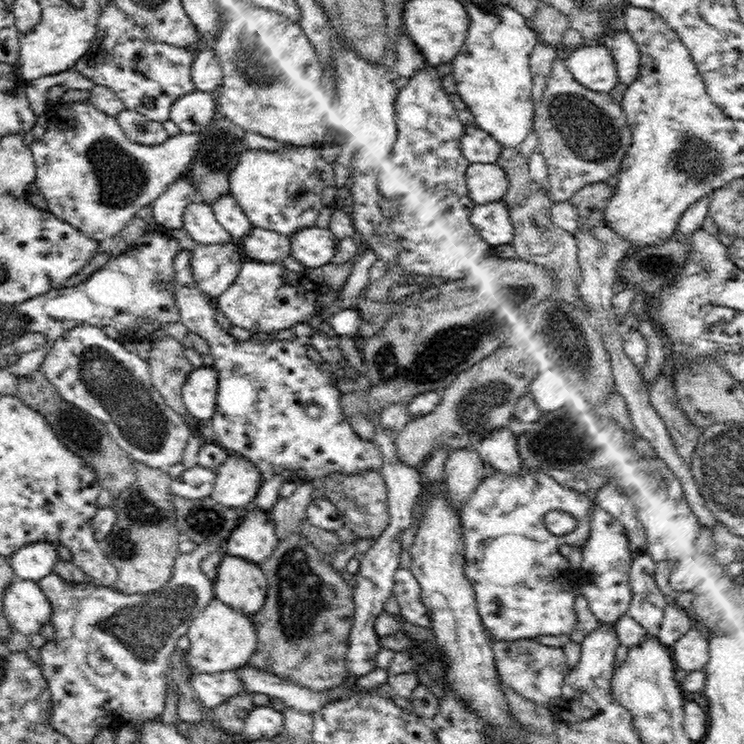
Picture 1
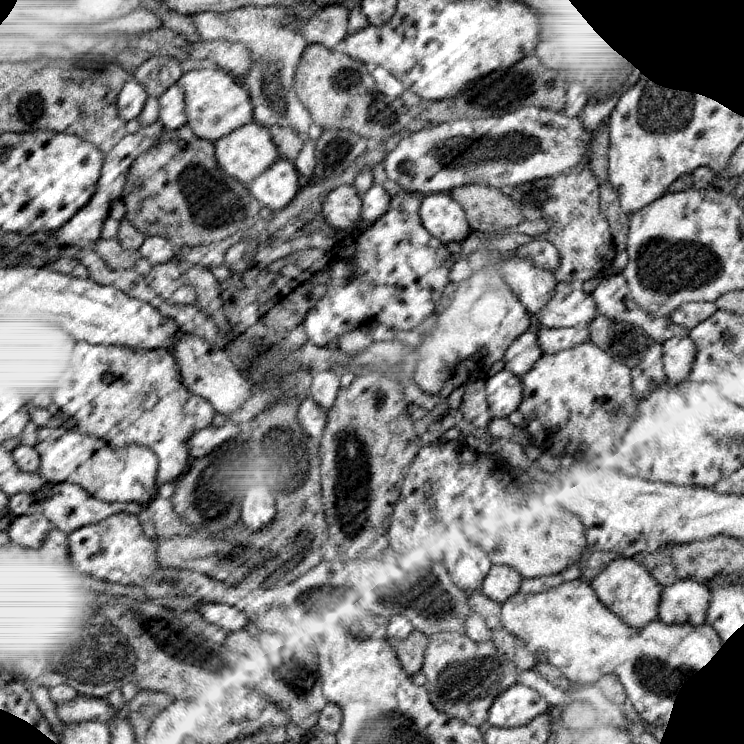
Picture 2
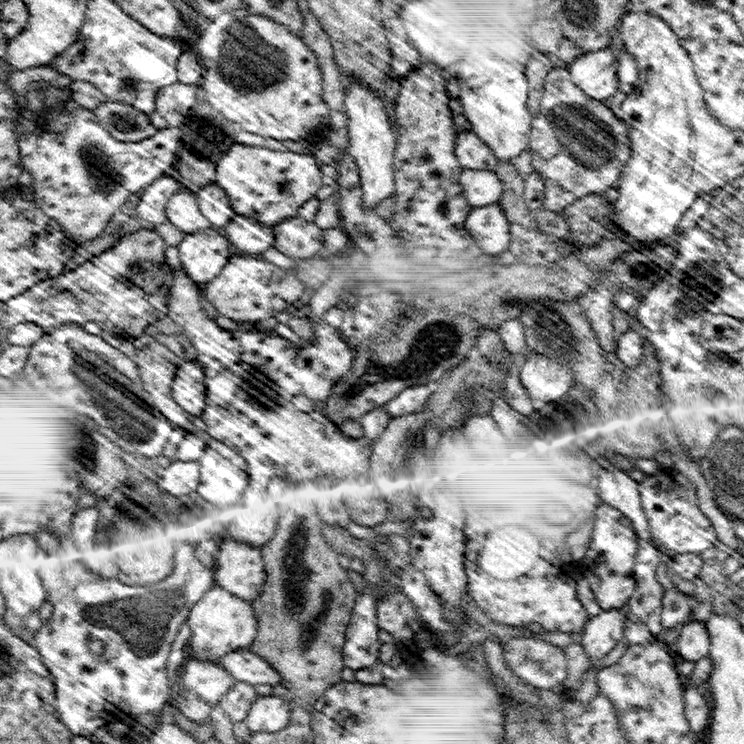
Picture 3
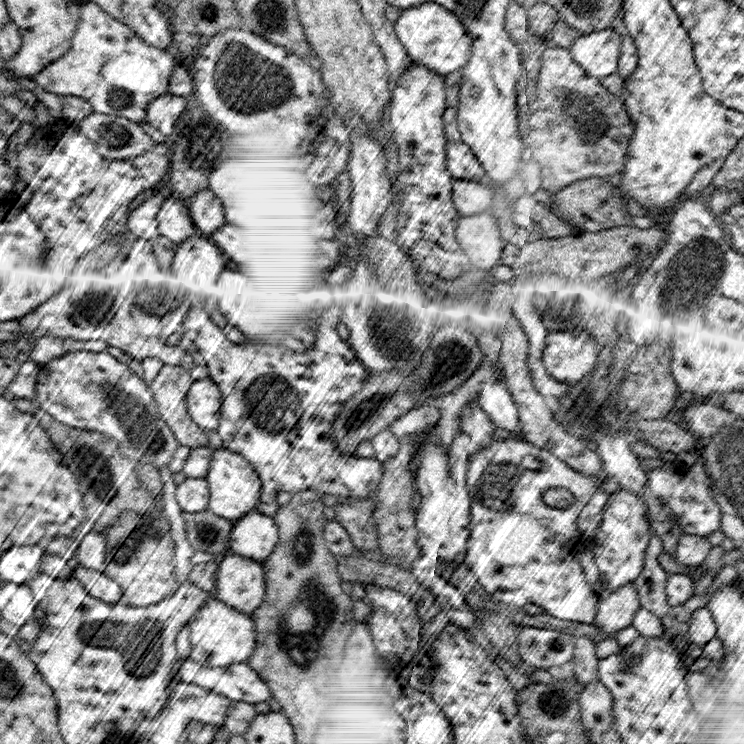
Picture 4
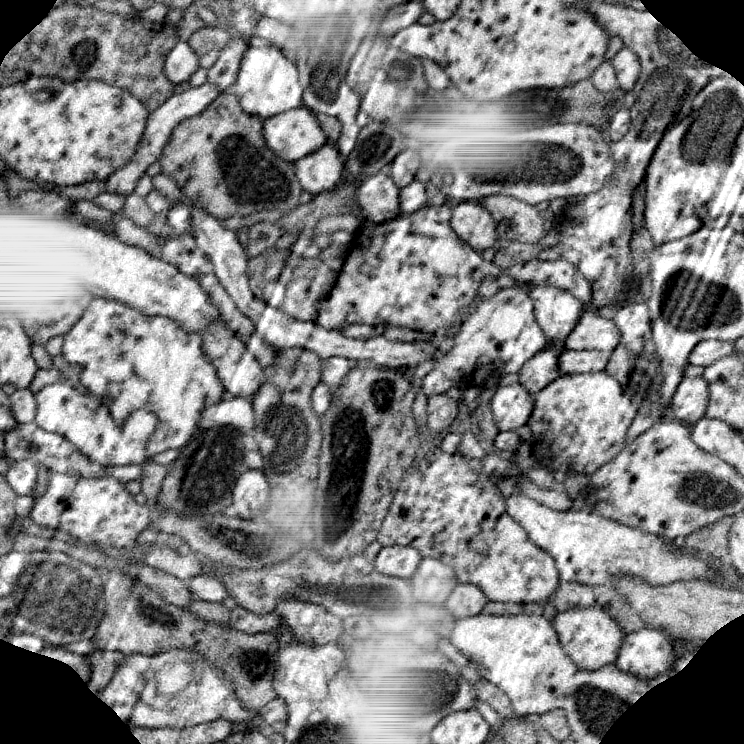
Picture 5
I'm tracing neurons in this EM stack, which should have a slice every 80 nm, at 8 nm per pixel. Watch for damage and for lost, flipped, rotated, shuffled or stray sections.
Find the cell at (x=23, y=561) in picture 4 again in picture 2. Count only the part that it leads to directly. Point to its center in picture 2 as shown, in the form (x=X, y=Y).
(x=377, y=6)

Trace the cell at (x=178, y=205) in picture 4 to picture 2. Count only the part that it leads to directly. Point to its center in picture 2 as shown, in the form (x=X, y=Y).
(x=569, y=305)

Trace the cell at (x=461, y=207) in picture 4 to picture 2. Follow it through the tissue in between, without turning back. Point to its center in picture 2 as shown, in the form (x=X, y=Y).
(x=466, y=565)

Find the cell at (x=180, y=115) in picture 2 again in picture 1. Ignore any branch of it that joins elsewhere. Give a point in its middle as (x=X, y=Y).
(x=212, y=690)

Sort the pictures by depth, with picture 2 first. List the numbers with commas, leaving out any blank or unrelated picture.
2, 5, 1, 3, 4

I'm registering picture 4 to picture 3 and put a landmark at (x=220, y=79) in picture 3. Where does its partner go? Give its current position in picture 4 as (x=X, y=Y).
(x=215, y=93)

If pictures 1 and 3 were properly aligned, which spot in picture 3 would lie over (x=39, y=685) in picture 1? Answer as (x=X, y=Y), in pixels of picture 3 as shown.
(x=41, y=677)

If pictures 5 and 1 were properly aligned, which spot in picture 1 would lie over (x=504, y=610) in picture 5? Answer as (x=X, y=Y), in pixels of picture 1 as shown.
(x=467, y=112)

